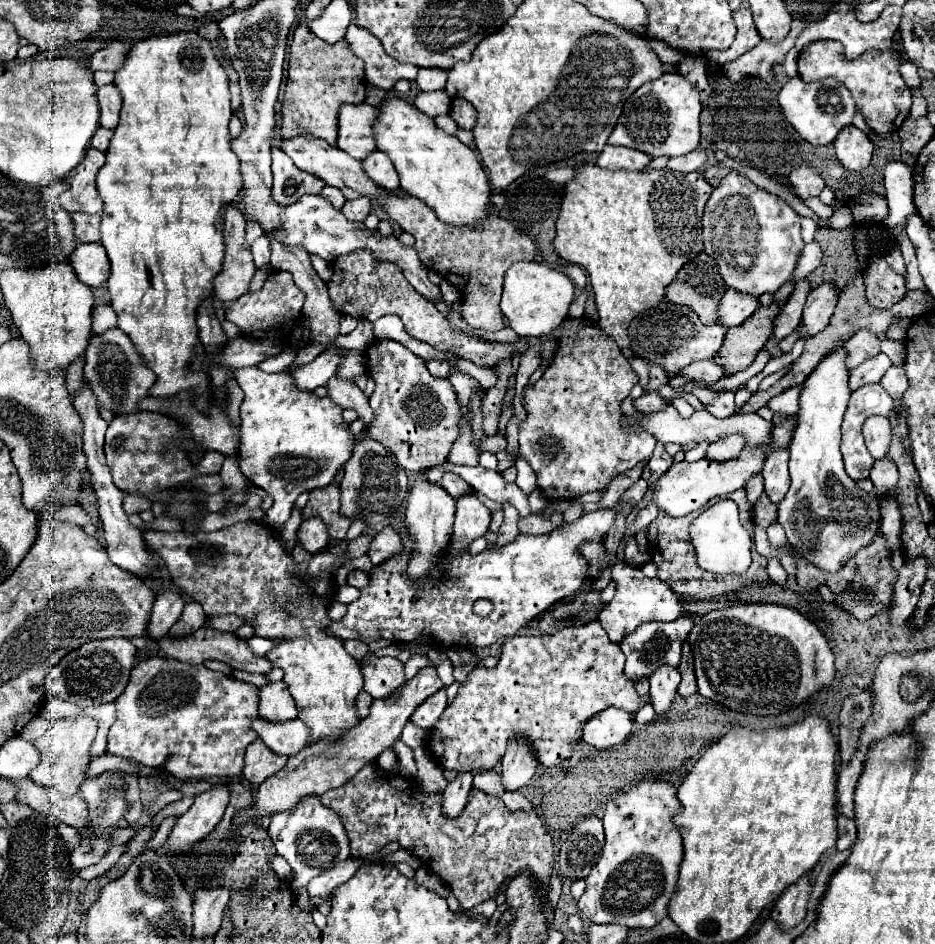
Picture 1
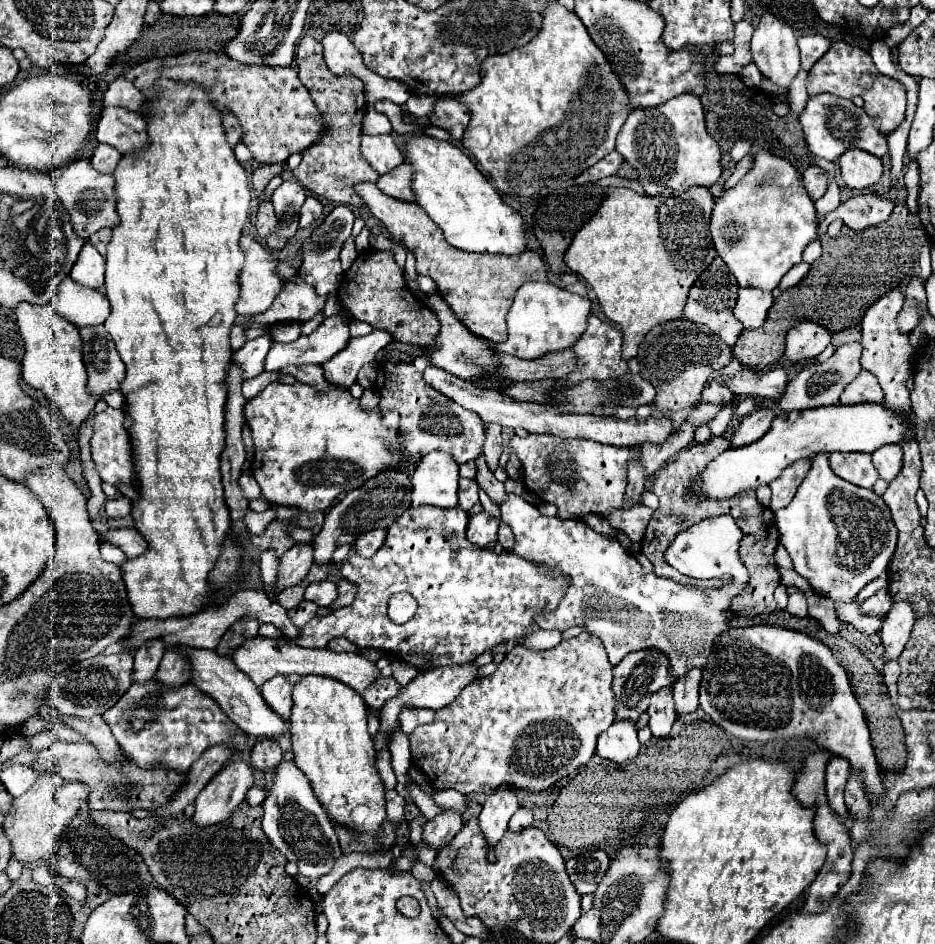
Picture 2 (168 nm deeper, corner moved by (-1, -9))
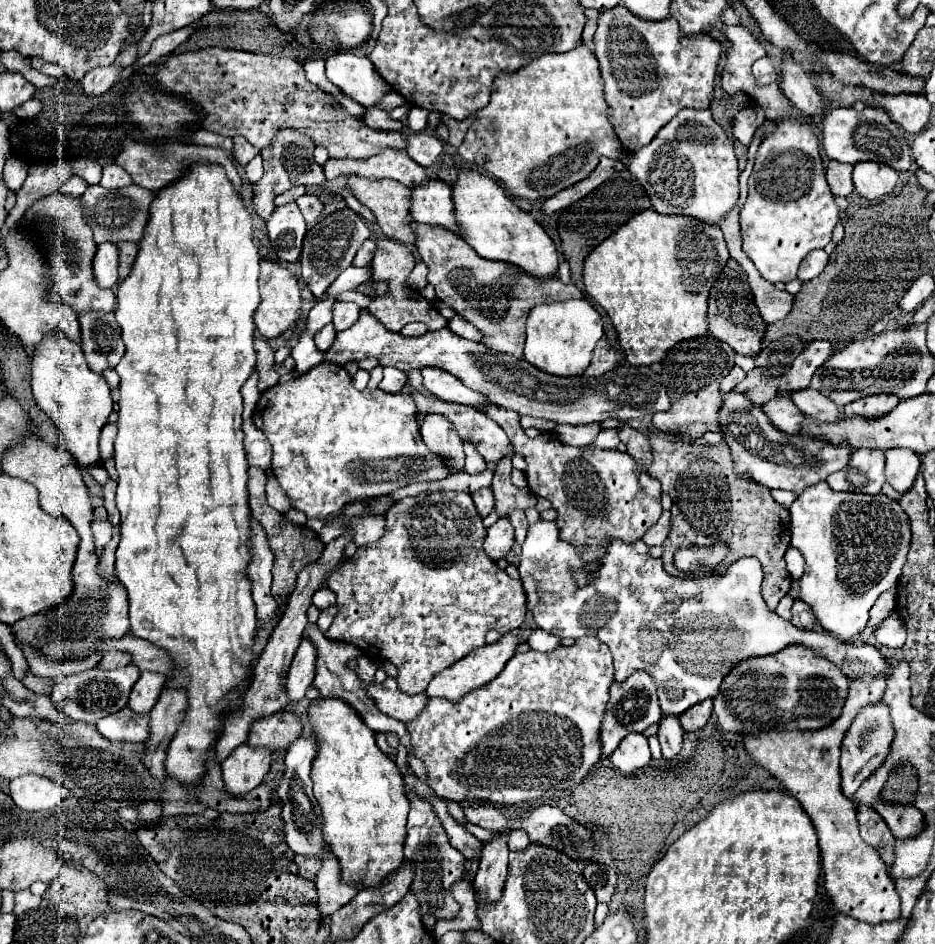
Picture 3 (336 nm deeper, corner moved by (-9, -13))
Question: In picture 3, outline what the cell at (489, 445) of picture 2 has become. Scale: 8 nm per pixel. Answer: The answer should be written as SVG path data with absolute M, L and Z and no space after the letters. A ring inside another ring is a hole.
M512 453L508 457L504 457L504 461L498 461L498 469L492 479L492 491L496 497L496 513L500 517L508 517L514 509L526 511L536 505L536 495L532 491L522 491L520 487L512 485L510 457L512 457Z

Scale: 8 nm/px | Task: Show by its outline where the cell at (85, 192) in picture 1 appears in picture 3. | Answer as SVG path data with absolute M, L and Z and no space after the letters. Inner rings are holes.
M90 185L88 191L82 195L84 201L84 213L92 225L94 241L142 241L144 227L150 219L150 203L154 201L154 193L136 185L128 185L124 189L108 191L102 185Z

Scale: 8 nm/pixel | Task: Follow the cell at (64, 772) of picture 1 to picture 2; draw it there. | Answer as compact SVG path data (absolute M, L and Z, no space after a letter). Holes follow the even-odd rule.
M38 771L36 783L14 801L14 815L6 815L2 829L12 841L12 851L22 863L36 861L50 853L56 845L56 839L62 835L66 825L74 819L80 809L86 809L88 787L78 781L66 781L58 773Z

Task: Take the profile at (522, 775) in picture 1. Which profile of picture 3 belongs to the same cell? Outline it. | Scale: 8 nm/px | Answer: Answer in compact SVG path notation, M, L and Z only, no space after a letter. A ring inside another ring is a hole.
M504 833L502 837L496 837L486 843L480 859L480 869L474 879L474 889L478 901L486 905L494 905L500 901L504 883L508 873L508 845L504 845Z

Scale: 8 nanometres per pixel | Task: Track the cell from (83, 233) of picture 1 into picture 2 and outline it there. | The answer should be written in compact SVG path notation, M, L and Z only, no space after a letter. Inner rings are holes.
M108 227L96 231L96 233L92 233L92 235L88 237L88 243L90 243L92 247L96 247L102 255L106 255L106 245L108 245L108 241L110 241L110 229L108 229Z

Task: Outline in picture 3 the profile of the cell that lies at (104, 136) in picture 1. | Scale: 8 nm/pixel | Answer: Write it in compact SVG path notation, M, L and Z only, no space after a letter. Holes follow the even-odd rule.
M112 161L104 165L104 175L102 175L100 185L104 185L106 189L120 189L120 187L132 185L132 179L128 177L128 173L124 173L124 169L120 169L120 165Z

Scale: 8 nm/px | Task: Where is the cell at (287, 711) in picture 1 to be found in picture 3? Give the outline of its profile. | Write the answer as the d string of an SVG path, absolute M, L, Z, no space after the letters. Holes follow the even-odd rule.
M302 637L300 647L292 659L290 671L288 671L288 681L286 681L286 691L290 701L300 701L306 693L306 689L312 685L314 675L316 675L316 647L308 637Z

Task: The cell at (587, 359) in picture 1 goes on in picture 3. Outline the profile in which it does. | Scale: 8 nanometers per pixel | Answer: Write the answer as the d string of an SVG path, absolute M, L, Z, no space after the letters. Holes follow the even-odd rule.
M484 405L478 407L484 411L490 419L494 419L506 435L512 439L513 450L526 457L526 479L528 487L540 495L546 497L552 507L556 509L556 525L560 529L560 539L574 545L576 551L580 553L584 567L582 573L576 573L576 585L586 585L588 583L588 573L594 573L606 555L606 547L612 539L620 539L624 543L634 543L646 535L646 531L660 519L662 515L662 505L660 505L660 483L646 473L628 453L622 453L618 449L598 449L598 447L572 447L566 443L560 443L554 435L550 433L540 433L533 439L525 434L520 426L520 415L515 411L502 409L496 405Z

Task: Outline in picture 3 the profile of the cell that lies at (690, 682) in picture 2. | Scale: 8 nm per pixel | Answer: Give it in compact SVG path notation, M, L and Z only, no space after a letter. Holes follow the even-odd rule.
M712 699L702 701L700 705L694 705L692 709L684 711L680 715L680 725L684 727L684 731L698 731L706 725L710 715L712 715Z

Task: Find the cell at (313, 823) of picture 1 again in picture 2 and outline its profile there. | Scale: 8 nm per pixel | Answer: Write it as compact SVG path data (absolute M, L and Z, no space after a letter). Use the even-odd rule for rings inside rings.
M280 763L274 775L274 785L264 801L264 819L262 829L274 849L278 849L288 861L294 861L300 873L316 883L322 875L330 873L342 855L338 837L332 829L332 823L316 799L310 781L294 763Z

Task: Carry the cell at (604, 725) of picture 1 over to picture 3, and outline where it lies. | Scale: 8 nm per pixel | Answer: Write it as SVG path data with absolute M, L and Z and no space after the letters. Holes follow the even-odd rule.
M628 733L620 741L618 749L610 755L610 761L622 773L632 773L636 769L642 769L650 761L650 749L646 737L642 733Z

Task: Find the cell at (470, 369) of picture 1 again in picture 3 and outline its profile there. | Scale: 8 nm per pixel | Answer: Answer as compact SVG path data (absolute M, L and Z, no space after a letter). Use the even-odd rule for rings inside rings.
M413 369L408 373L408 384L414 387L417 391L421 392L424 395L429 396L428 391L423 386L423 379L420 369Z

